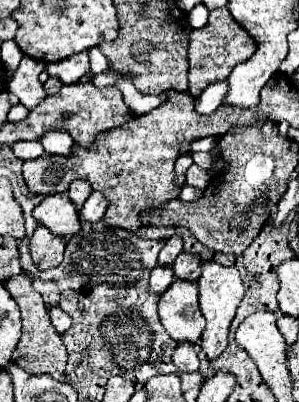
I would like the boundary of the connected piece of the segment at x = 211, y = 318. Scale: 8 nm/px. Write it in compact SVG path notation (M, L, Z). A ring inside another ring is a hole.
M202 262L202 276L198 280L200 286L200 310L206 318L206 328L200 336L200 346L208 360L216 360L222 350L228 346L228 330L234 320L236 308L244 298L244 284L234 266L220 266L216 262Z

